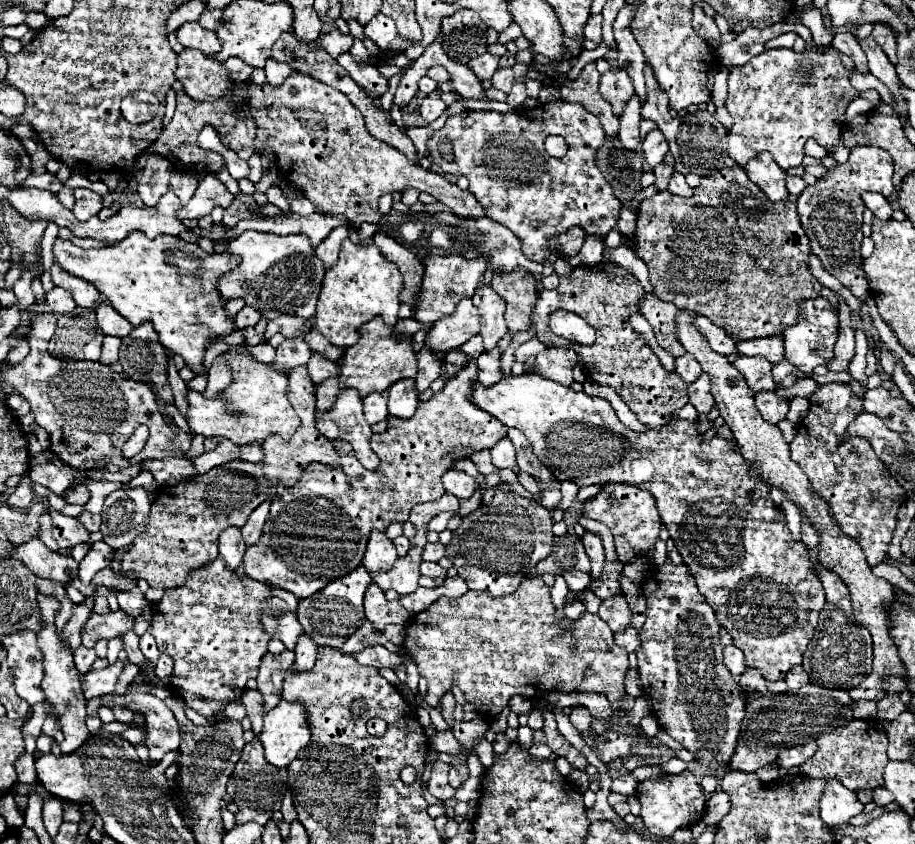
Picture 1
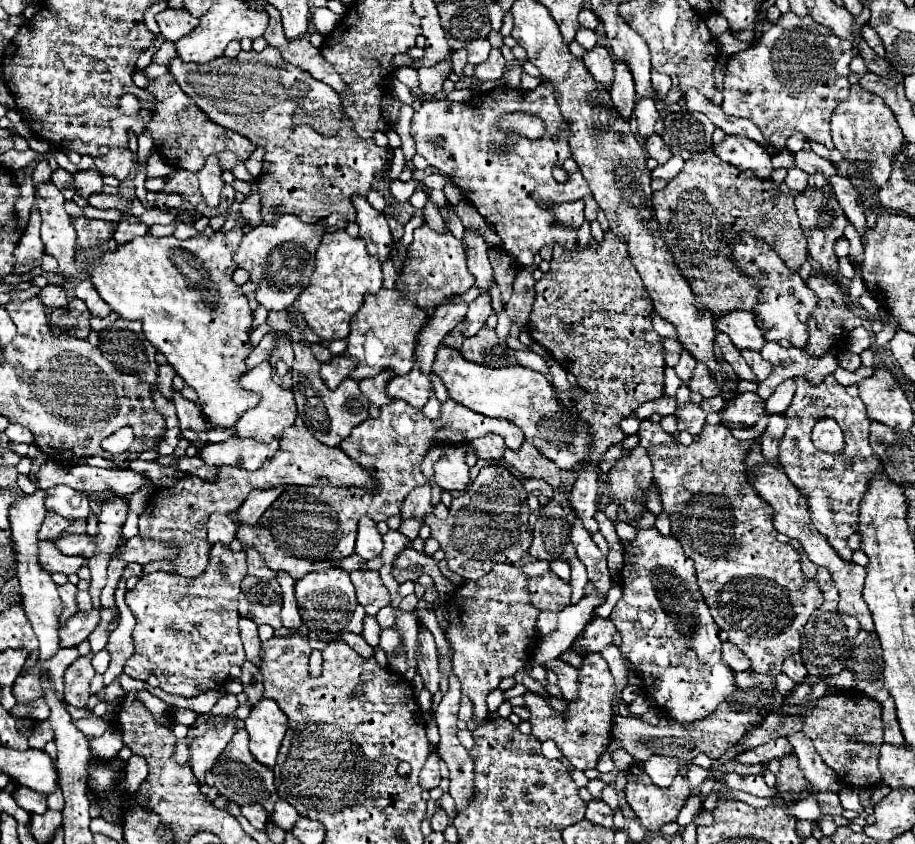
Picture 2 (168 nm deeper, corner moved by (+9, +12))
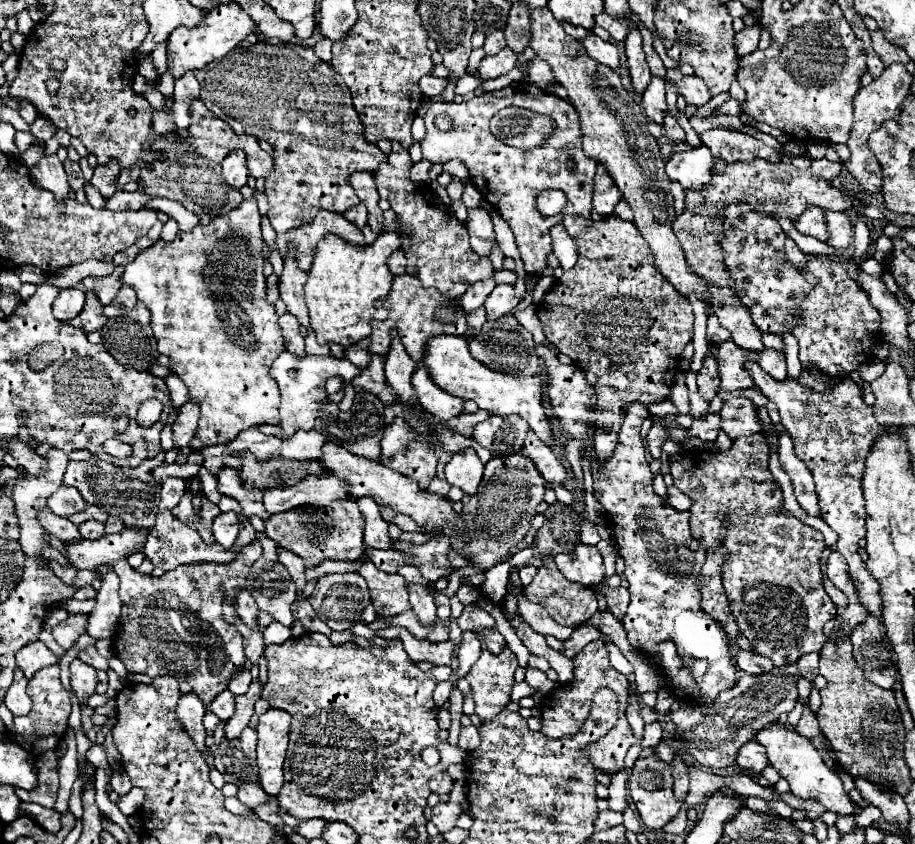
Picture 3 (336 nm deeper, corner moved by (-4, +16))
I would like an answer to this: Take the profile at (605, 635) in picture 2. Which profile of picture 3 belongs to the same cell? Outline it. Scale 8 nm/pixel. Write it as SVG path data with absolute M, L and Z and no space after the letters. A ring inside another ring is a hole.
M581 624L579 628L573 630L571 638L565 640L565 652L563 652L563 654L565 654L567 658L573 658L573 656L577 656L577 654L587 646L587 642L591 642L591 640L605 640L605 642L609 642L609 638L607 638L597 626Z

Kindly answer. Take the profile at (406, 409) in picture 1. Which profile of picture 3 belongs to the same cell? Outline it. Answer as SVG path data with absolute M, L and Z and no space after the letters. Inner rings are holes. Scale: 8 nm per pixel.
M419 366L413 376L411 376L411 384L415 390L415 396L419 400L419 404L431 412L433 416L437 416L439 420L449 420L457 414L463 412L463 400L457 396L451 396L449 392L439 390L439 386L431 380L427 366Z

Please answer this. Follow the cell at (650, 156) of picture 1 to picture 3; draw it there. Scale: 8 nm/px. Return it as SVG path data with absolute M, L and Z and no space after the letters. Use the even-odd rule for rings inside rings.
M651 78L651 84L641 96L643 110L647 118L651 118L657 124L663 124L663 118L667 114L667 104L665 104L665 80L663 78Z

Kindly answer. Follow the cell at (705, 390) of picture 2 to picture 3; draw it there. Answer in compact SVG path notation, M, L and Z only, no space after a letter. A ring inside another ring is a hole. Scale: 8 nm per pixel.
M727 340L719 346L717 350L717 364L719 364L719 388L723 392L735 392L735 390L745 390L755 386L753 378L745 372L743 362L751 358L751 360L759 360L757 352L747 352L743 348L739 348L735 342Z

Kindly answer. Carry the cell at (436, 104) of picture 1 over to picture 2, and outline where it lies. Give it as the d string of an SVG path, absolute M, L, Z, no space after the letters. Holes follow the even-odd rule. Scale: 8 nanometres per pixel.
M446 56L442 62L430 66L430 68L418 68L420 76L420 90L426 94L434 94L442 90L442 84L452 74L452 56Z

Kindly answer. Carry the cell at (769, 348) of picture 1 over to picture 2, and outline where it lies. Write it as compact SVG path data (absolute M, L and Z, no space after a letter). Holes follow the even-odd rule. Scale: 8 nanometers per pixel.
M732 310L720 318L714 318L714 330L724 332L738 350L760 352L766 344L760 328L754 324L754 314L748 310Z

